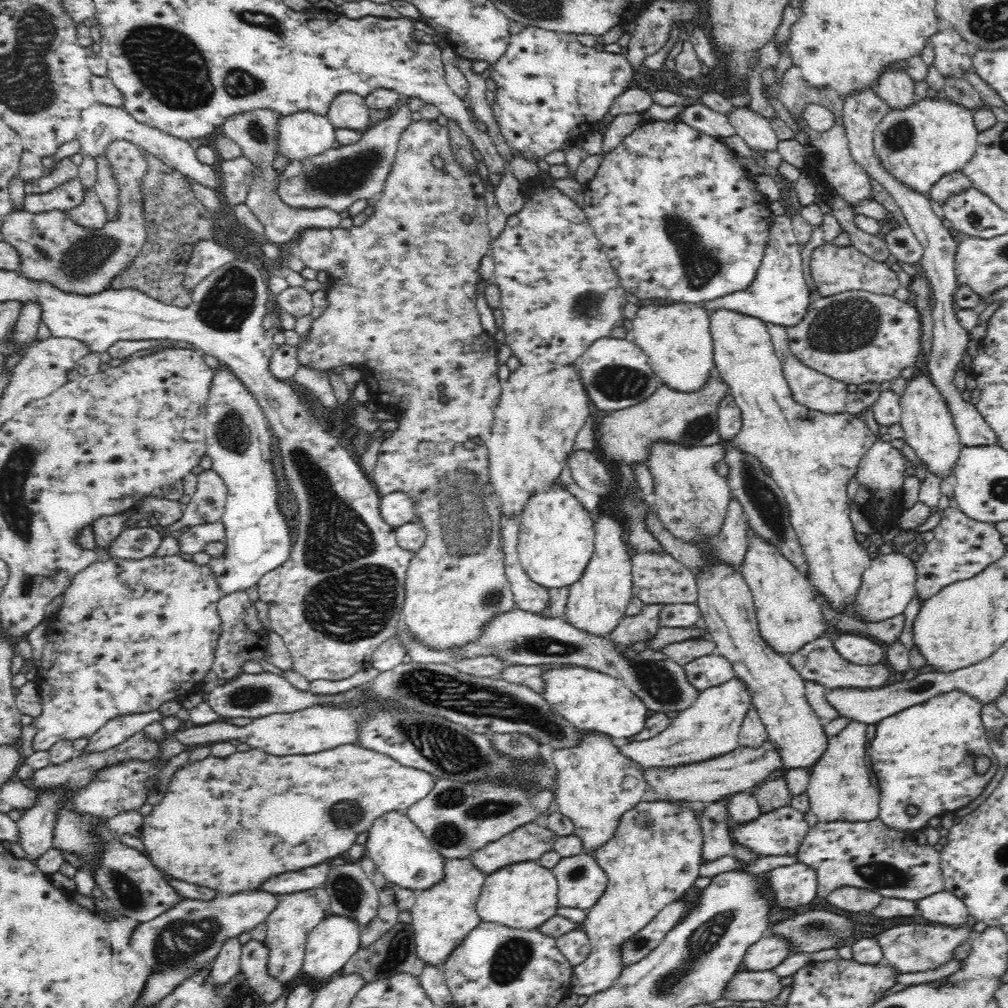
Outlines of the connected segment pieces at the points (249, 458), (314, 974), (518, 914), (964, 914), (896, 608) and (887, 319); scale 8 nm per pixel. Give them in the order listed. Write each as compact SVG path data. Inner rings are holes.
M222 364L211 378L204 405L206 454L212 459L211 469L222 478L227 490L221 516L226 552L220 558L211 559L208 566L222 594L228 594L257 586L258 578L266 571L288 562L292 545L288 524L278 507L277 482L270 465L270 429L257 401Z
M328 915L322 919L308 932L307 941L305 942L306 952L302 959L302 966L299 967L299 973L304 976L308 975L308 982L318 982L318 980L328 979L335 976L342 966L354 956L354 953L359 949L360 932L363 927L358 923L354 923L352 918L338 917L335 915Z
M537 861L510 863L485 876L475 910L484 922L536 930L550 917L558 915L557 890L551 869L539 865Z
M946 889L926 898L916 899L914 902L920 916L931 922L942 922L948 926L970 926L968 924L970 913L966 905Z
M901 553L879 555L861 572L861 585L854 594L853 601L845 608L851 616L876 623L903 614L906 605L916 593L916 562Z
M847 290L842 291L841 293L830 294L827 297L820 297L817 301L810 304L810 308L806 311L806 314L803 316L802 320L796 323L794 326L785 327L786 336L788 339L788 348L790 348L792 354L800 359L806 366L817 370L819 373L825 374L830 378L835 378L845 383L852 384L864 384L864 383L881 383L888 382L898 378L900 372L904 368L910 368L914 366L916 362L919 361L921 346L920 346L920 317L916 306L911 302L906 302L899 300L894 295L887 295L886 293L878 294L872 293L872 291L865 290Z

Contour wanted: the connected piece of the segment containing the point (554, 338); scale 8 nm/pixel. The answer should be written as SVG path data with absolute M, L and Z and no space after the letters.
M534 184L524 196L532 206L524 206L506 220L506 228L490 242L488 254L494 260L494 284L500 290L502 304L498 310L508 318L500 324L504 342L521 365L550 370L557 365L573 364L595 340L610 336L610 330L624 320L622 308L628 302L617 274L608 266L609 257L594 234L586 230L582 210L574 206L574 200L558 188L548 188L548 184Z

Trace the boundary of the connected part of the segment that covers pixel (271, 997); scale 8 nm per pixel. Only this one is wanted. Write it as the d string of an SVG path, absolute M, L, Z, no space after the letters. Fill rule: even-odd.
M251 939L242 945L241 972L246 976L246 986L256 991L265 1004L272 1004L286 992L288 984L268 975L269 950L263 943Z

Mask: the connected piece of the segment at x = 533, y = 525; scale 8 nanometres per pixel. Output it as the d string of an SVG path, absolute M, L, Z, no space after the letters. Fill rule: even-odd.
M554 484L530 495L520 512L518 561L528 578L552 591L570 586L594 556L594 524L588 511L566 488Z

